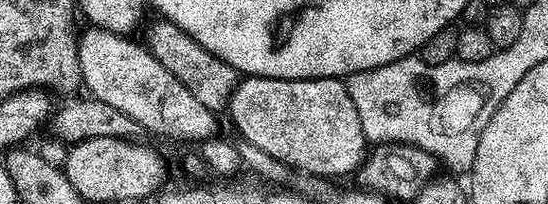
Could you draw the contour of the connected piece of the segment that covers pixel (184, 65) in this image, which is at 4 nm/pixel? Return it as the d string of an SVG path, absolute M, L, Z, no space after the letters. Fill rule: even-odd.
M157 20L157 23L149 30L147 46L160 63L204 107L212 111L220 110L219 108L223 110L228 107L230 96L236 90L239 81L237 71L231 68L226 61L219 60L217 56L203 48L201 44L191 40L191 36L187 36L187 32L183 32L183 28L179 28L174 22Z

